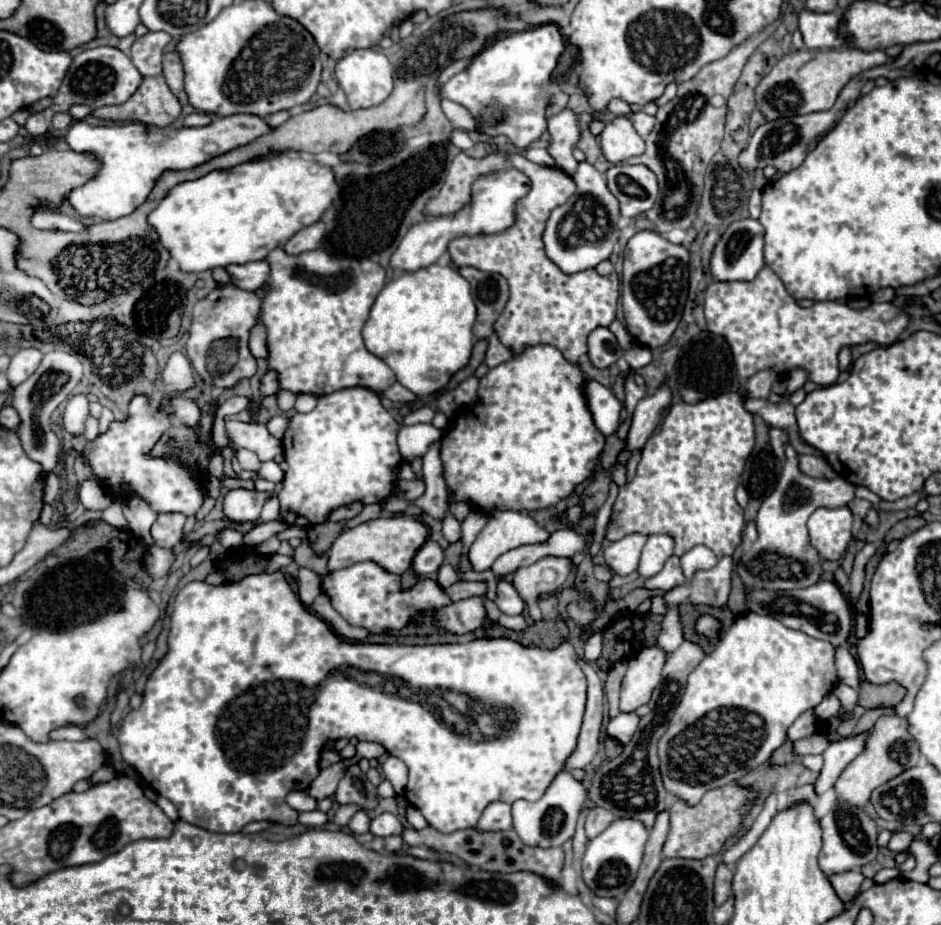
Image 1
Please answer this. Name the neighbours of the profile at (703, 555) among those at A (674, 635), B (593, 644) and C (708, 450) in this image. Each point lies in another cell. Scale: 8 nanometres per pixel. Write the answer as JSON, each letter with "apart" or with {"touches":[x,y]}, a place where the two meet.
{"A":"apart","B":"apart","C":{"touches":[704,546]}}

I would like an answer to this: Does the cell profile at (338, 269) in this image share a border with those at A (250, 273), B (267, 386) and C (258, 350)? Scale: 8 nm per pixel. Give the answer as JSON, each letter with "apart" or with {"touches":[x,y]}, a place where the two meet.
{"A":{"touches":[269,270]},"B":{"touches":[277,375]},"C":{"touches":[265,337]}}

